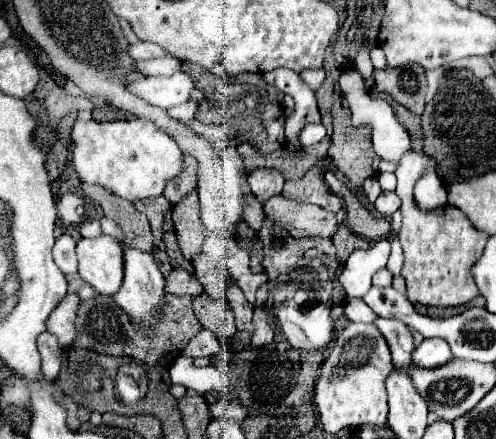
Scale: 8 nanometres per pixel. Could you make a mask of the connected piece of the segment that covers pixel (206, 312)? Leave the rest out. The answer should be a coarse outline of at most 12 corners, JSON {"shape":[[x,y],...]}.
{"shape":[[203,293],[193,309],[203,329],[223,337],[225,305]]}

